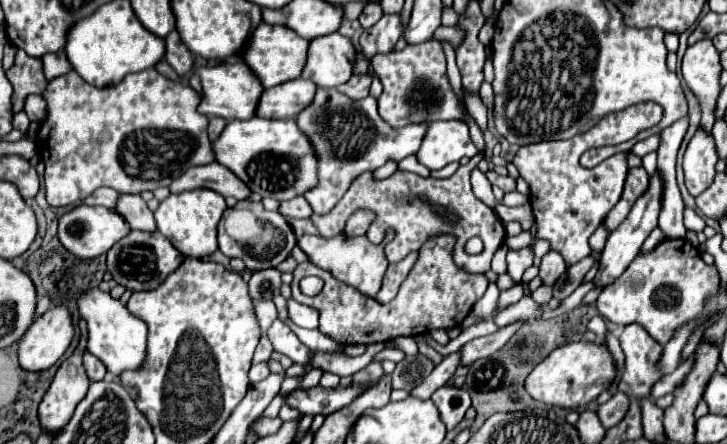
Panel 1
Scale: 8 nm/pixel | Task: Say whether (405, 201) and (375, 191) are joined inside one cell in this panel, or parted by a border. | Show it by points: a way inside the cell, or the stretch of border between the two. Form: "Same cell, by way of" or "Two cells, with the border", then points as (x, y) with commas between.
Same cell, by way of (390, 196)

